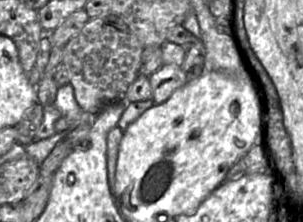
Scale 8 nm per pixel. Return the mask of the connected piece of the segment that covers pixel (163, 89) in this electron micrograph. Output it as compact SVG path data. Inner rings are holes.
M163 64L150 77L152 100L155 104L165 102L177 89L186 84L186 74L175 64Z

